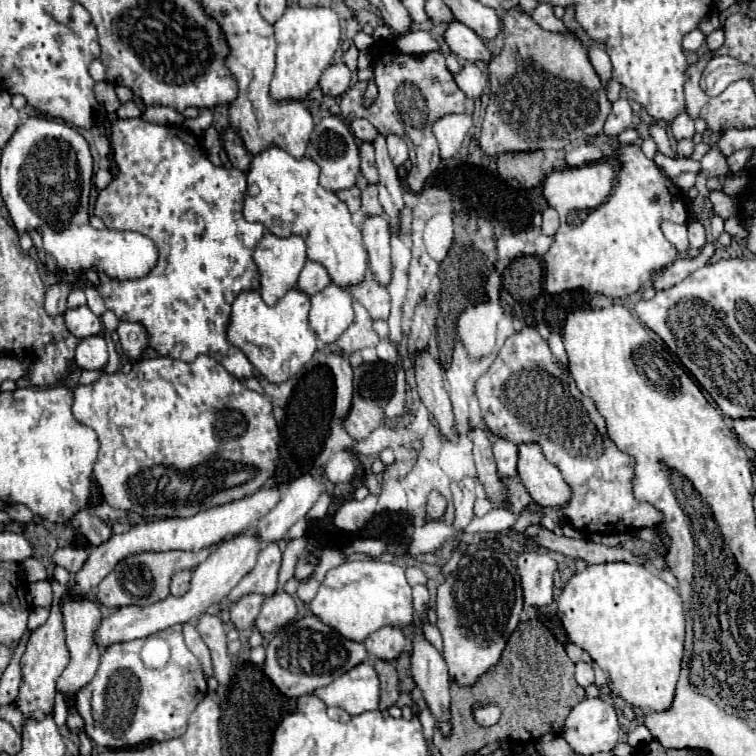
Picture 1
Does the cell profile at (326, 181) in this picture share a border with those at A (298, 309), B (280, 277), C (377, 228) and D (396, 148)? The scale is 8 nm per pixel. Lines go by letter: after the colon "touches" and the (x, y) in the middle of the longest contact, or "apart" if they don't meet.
A: apart
B: apart
C: apart
D: apart

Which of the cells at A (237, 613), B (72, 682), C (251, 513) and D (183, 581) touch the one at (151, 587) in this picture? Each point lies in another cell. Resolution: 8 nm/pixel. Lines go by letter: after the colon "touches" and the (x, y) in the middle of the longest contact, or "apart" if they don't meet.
A: apart
B: touches (96, 602)
C: touches (147, 551)
D: touches (173, 576)

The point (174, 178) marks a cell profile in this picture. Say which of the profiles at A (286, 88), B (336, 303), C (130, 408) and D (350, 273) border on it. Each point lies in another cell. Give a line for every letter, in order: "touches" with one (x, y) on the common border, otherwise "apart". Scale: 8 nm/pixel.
A: apart
B: apart
C: touches (209, 356)
D: touches (243, 205)

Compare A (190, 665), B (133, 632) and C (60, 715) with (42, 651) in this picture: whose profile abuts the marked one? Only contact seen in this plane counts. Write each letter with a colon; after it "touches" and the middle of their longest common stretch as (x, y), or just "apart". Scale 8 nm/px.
A: apart
B: apart
C: touches (54, 703)

